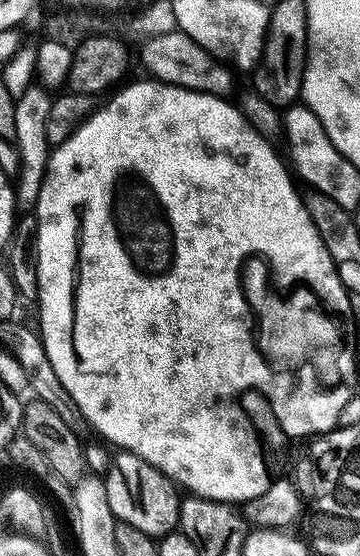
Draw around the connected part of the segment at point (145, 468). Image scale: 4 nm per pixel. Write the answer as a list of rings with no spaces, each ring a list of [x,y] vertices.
[[[122,451],[117,455],[119,457],[113,458],[110,468],[104,474],[108,507],[112,507],[115,521],[132,523],[132,527],[155,539],[167,537],[175,532],[178,529],[178,516],[182,506],[179,486],[135,453]]]

